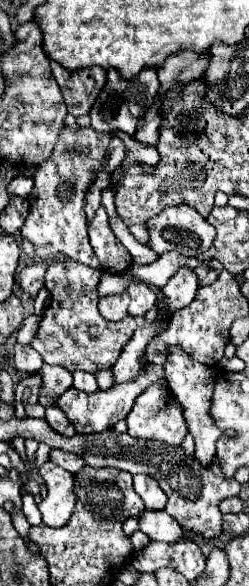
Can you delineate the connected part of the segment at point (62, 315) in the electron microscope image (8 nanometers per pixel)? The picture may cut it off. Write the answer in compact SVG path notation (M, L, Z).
M76 260L54 262L46 270L46 288L50 290L50 306L42 316L40 328L32 340L32 348L42 356L46 364L58 364L70 372L98 372L112 368L120 356L120 348L130 340L136 330L136 320L126 316L120 322L108 322L100 316L96 304L96 284L100 270L84 266Z

